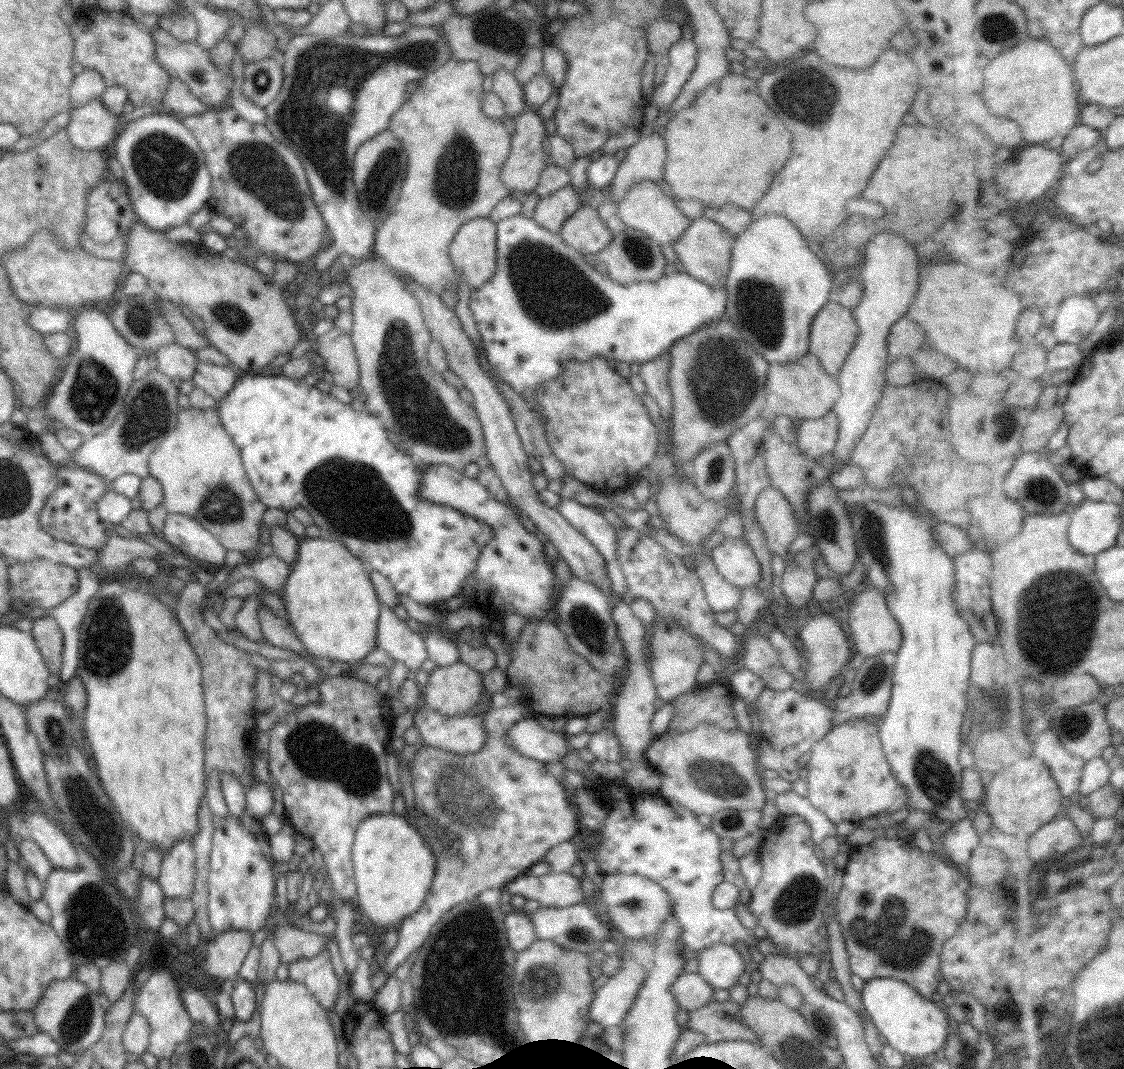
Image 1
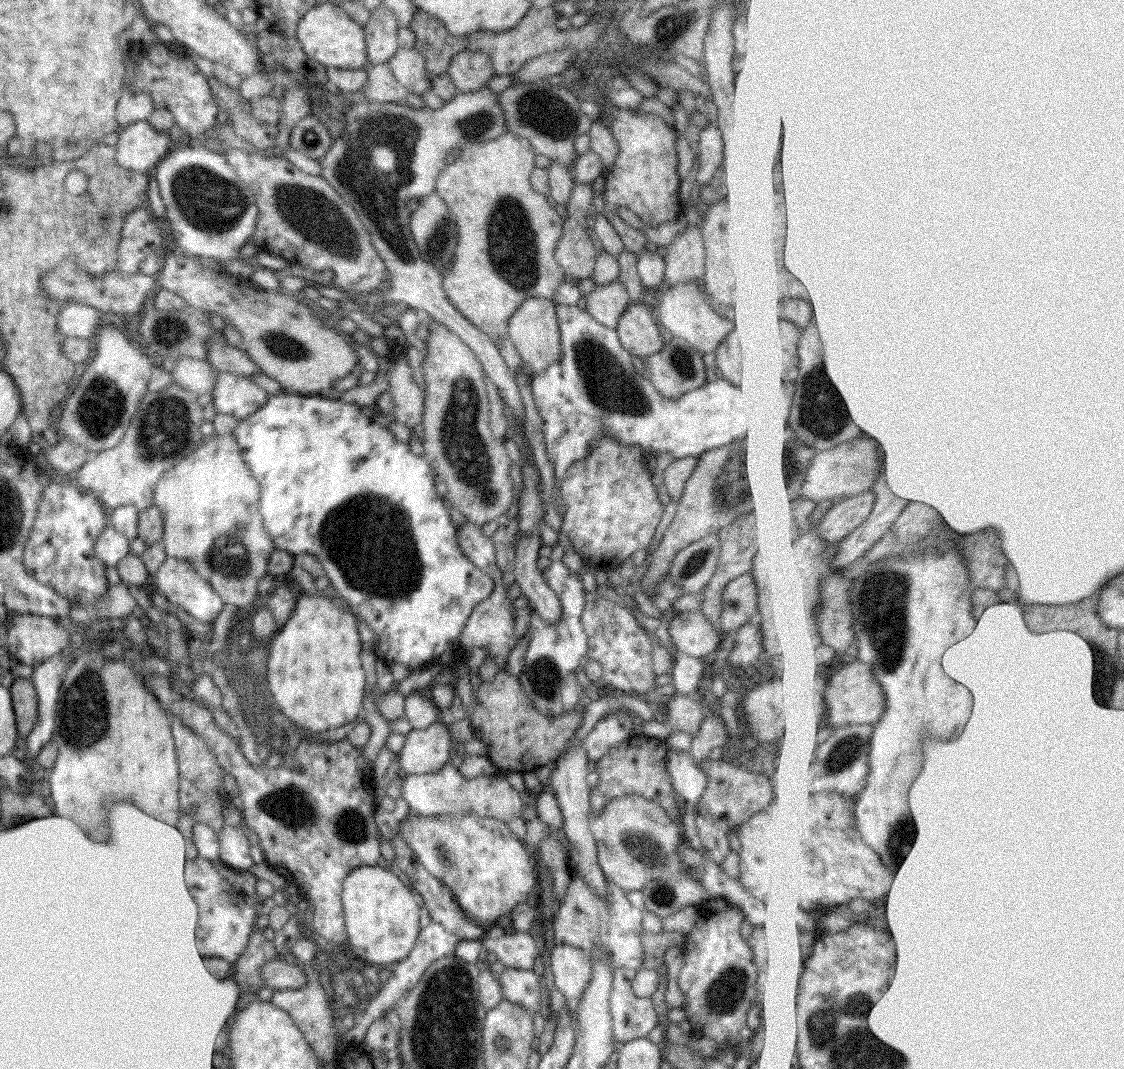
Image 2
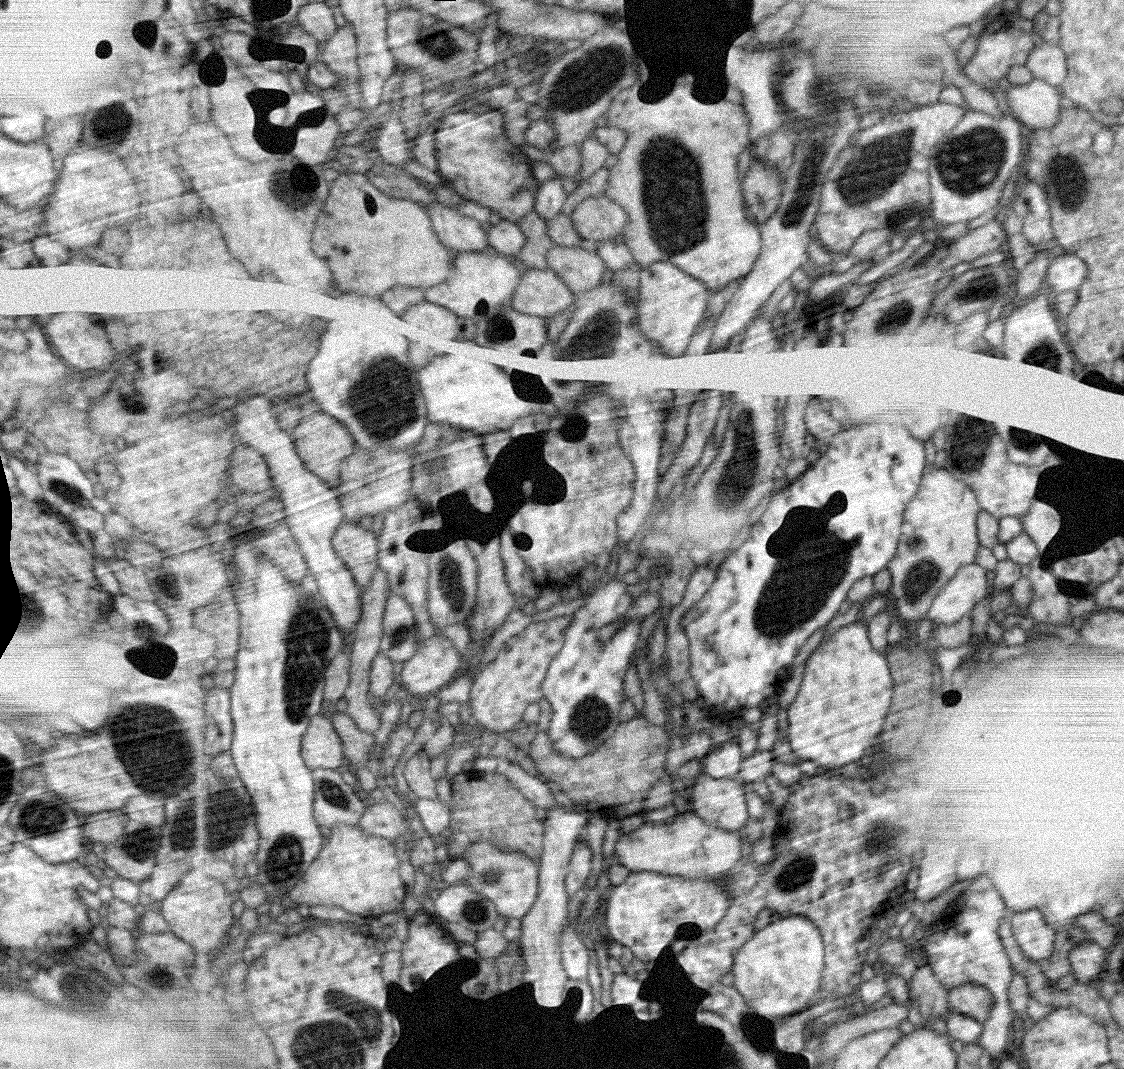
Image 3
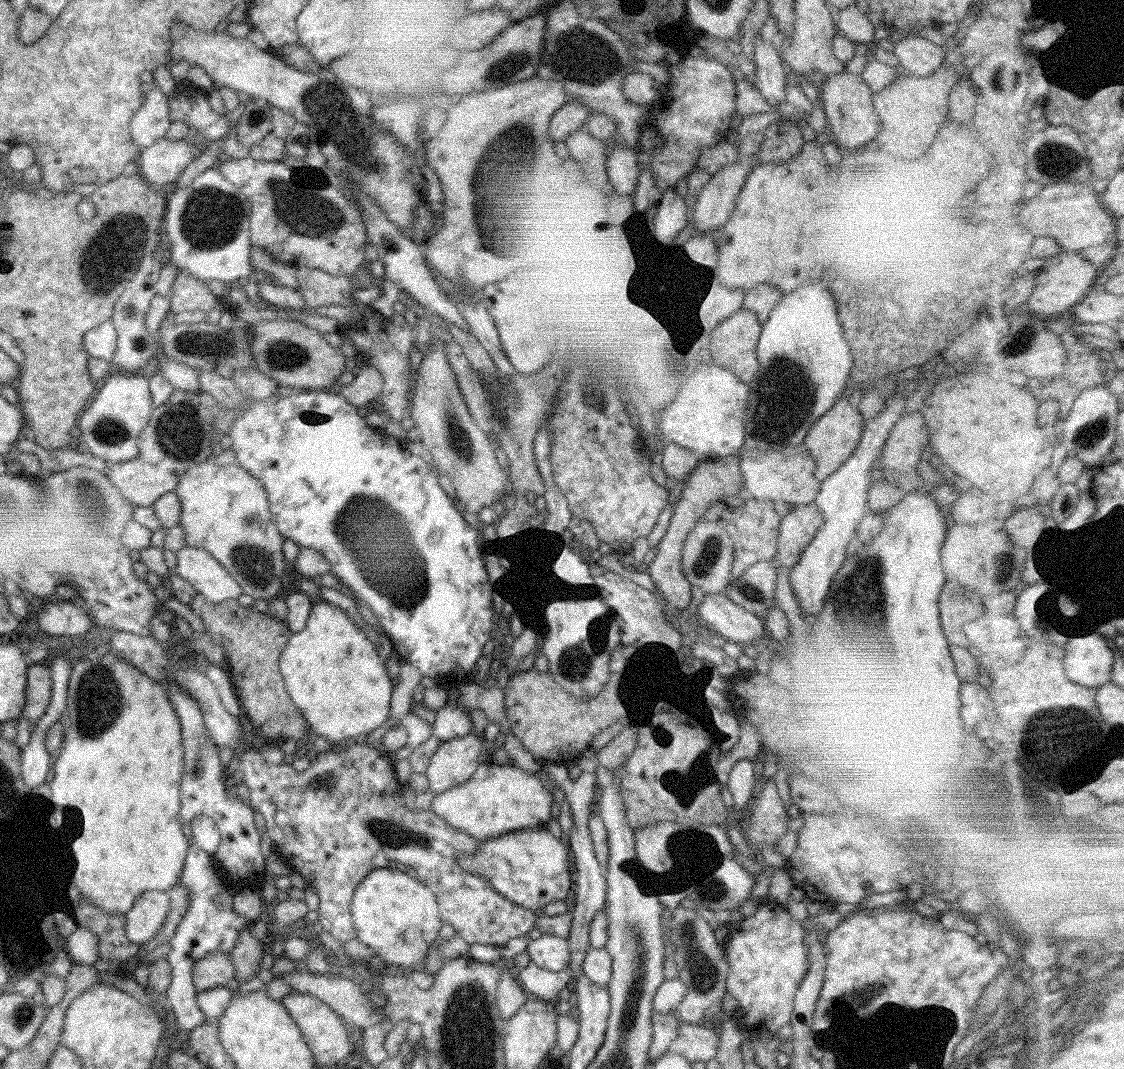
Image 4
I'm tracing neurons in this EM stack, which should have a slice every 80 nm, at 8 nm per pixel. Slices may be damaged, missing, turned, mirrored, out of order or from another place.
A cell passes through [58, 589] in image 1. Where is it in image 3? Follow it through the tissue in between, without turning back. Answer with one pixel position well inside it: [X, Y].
[1113, 631]

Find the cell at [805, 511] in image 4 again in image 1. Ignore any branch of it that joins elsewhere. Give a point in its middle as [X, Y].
[816, 437]

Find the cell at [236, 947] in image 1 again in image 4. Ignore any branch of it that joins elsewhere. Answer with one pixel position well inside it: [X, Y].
[215, 971]

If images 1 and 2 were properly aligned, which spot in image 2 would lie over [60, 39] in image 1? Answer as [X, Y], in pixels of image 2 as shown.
[109, 62]

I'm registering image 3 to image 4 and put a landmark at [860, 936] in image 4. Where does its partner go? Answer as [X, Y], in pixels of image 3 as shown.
[352, 946]

